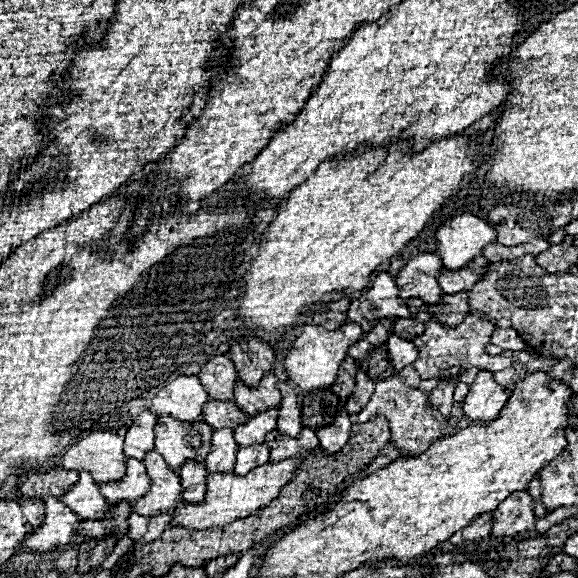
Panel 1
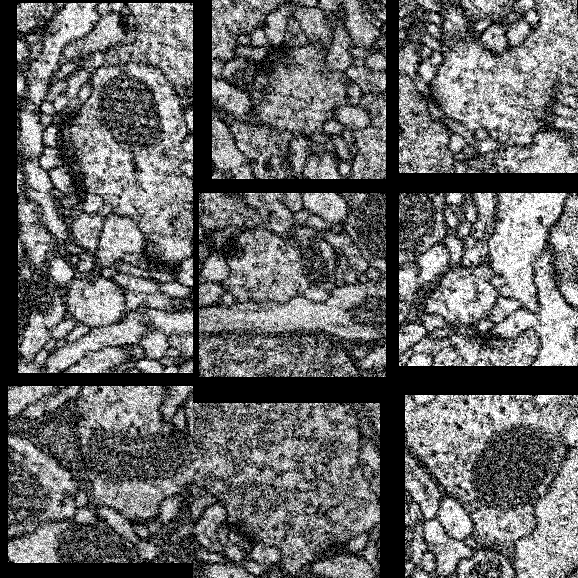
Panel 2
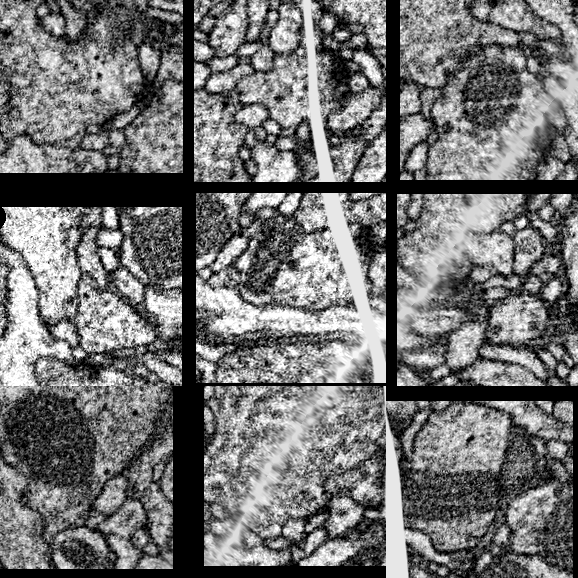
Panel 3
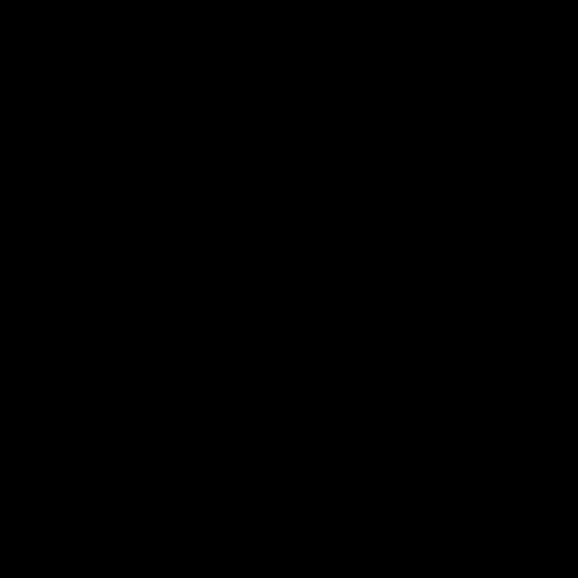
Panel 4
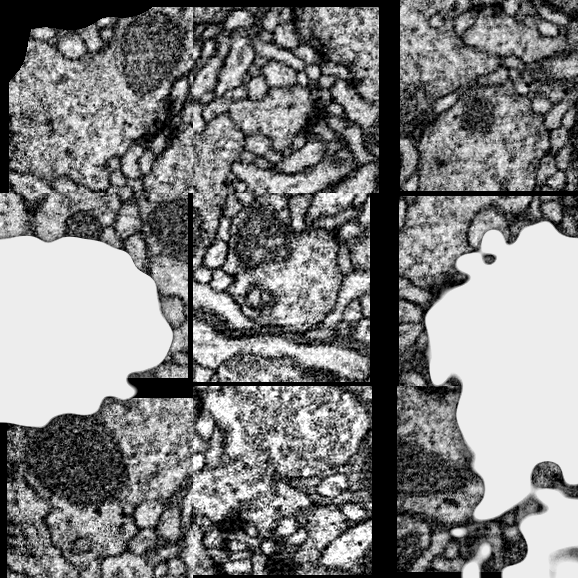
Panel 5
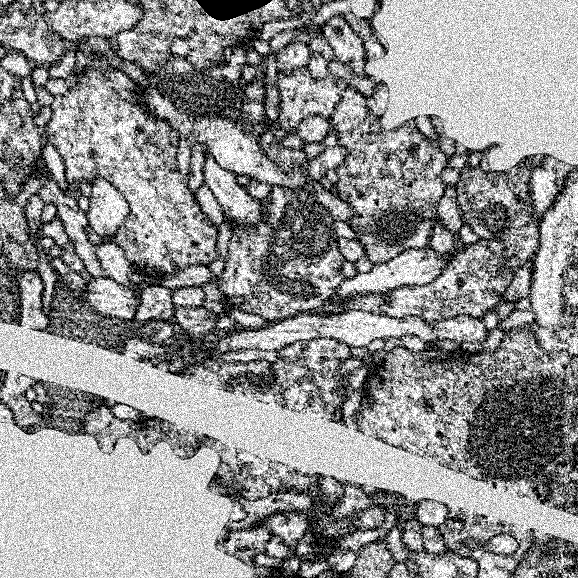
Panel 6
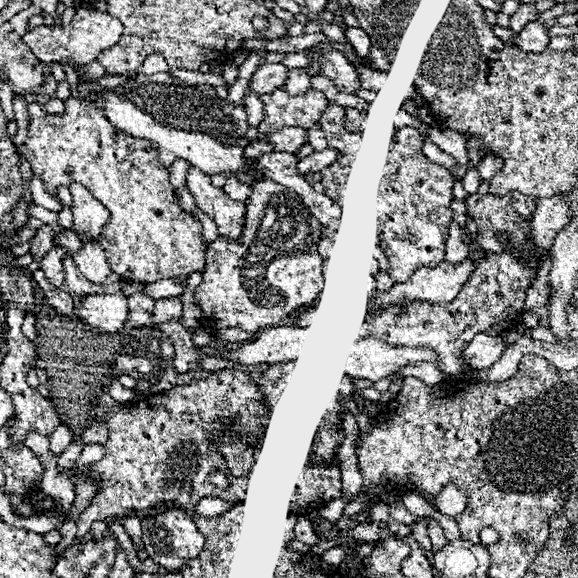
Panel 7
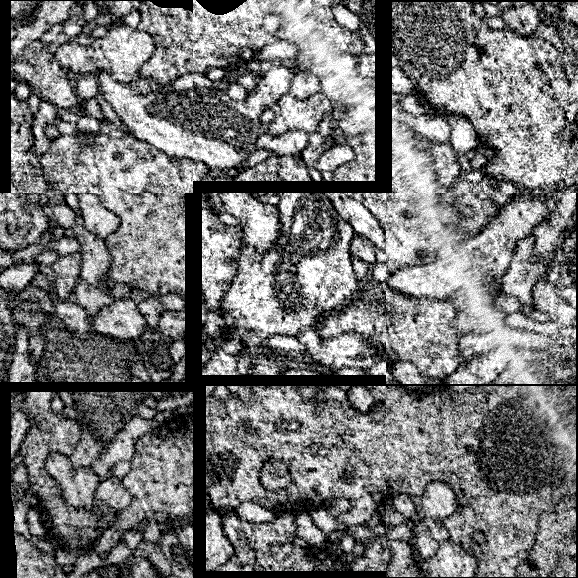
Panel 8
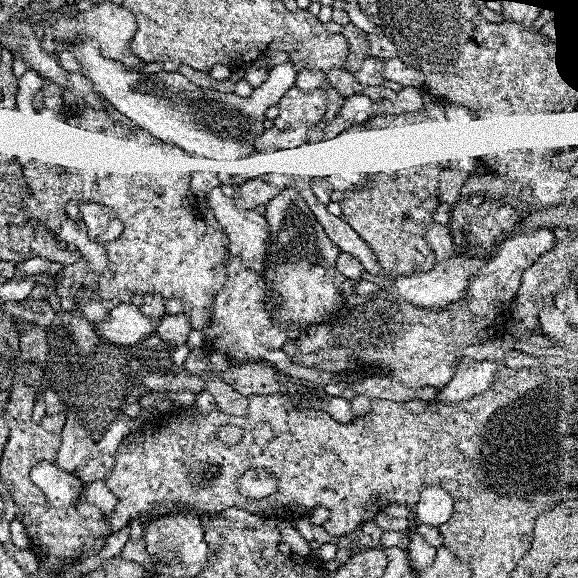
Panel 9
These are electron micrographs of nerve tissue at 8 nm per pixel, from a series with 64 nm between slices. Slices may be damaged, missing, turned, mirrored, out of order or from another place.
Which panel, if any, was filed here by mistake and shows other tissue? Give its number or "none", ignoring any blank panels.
1

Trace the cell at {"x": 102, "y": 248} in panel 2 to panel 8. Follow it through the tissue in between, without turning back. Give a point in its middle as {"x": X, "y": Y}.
{"x": 97, "y": 220}

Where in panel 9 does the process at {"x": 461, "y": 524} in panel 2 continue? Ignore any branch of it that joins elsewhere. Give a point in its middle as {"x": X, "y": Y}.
{"x": 436, "y": 506}

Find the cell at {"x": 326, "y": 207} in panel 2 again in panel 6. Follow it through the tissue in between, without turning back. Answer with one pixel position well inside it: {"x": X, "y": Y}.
{"x": 209, "y": 107}

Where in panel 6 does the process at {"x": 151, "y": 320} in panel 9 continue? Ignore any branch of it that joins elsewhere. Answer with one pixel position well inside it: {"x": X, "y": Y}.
{"x": 118, "y": 302}

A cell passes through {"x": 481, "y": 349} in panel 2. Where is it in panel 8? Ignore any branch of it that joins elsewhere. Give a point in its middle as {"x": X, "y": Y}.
{"x": 505, "y": 449}

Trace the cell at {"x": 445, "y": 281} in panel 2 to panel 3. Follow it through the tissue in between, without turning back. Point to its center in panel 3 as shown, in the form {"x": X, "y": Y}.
{"x": 104, "y": 321}

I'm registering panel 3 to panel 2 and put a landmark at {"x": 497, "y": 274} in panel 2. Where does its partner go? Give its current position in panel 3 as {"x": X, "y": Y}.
{"x": 74, "y": 302}

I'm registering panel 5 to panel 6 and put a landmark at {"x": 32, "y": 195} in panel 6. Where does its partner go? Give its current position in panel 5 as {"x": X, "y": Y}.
{"x": 563, "y": 216}

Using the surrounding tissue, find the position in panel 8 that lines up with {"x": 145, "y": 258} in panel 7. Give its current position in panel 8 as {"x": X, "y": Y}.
{"x": 155, "y": 268}

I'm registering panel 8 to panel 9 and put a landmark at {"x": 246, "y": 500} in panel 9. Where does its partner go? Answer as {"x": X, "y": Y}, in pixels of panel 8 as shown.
{"x": 264, "y": 495}

